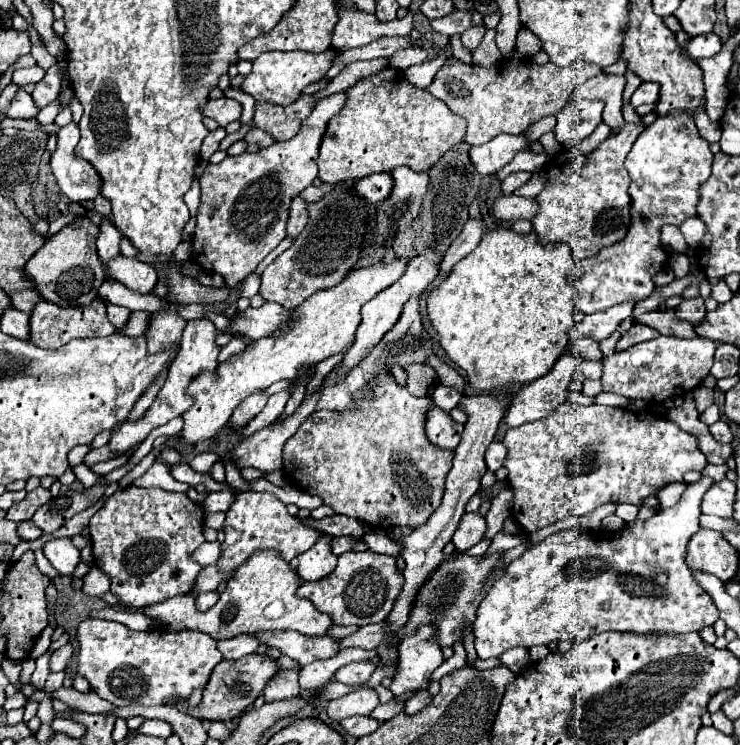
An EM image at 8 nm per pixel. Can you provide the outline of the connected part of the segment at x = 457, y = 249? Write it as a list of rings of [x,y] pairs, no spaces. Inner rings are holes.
[[[470,218],[466,224],[464,224],[464,230],[460,232],[460,236],[456,238],[456,242],[448,248],[444,260],[442,260],[442,274],[450,274],[452,266],[462,260],[468,252],[474,250],[474,246],[480,242],[484,234],[484,222],[482,218]]]

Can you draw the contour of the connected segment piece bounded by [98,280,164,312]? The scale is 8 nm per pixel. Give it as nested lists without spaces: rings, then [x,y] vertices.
[[[106,280],[100,286],[98,296],[104,298],[104,302],[108,302],[108,304],[124,306],[128,310],[144,310],[144,312],[160,310],[160,306],[164,304],[156,296],[152,296],[152,294],[136,294],[134,290],[128,290],[124,284],[120,284],[116,280]]]

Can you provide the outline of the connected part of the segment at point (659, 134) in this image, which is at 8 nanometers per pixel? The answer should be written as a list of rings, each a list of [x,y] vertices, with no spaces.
[[[676,110],[676,114],[658,116],[646,130],[638,136],[632,150],[626,158],[626,170],[632,178],[630,184],[630,196],[632,196],[632,226],[628,230],[626,240],[602,248],[596,258],[586,258],[582,262],[576,262],[572,268],[572,284],[574,284],[574,302],[577,309],[584,314],[592,314],[598,310],[606,310],[614,304],[630,300],[644,300],[652,294],[656,288],[652,282],[652,276],[662,270],[668,262],[666,250],[660,246],[660,226],[674,224],[680,226],[686,218],[696,216],[696,204],[698,204],[698,188],[702,182],[710,178],[714,154],[710,152],[710,146],[704,138],[700,138],[698,128],[694,124],[692,114],[684,114],[684,110]]]

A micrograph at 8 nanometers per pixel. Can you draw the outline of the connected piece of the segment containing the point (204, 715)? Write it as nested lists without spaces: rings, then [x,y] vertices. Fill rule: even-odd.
[[[248,654],[240,660],[222,660],[214,670],[212,676],[208,680],[208,686],[202,690],[202,700],[196,708],[188,708],[186,698],[178,698],[176,702],[172,702],[170,706],[178,708],[184,714],[190,714],[194,718],[200,720],[234,720],[238,718],[248,706],[252,706],[252,702],[262,694],[266,682],[272,678],[272,674],[278,672],[276,660],[262,656],[262,654]]]

